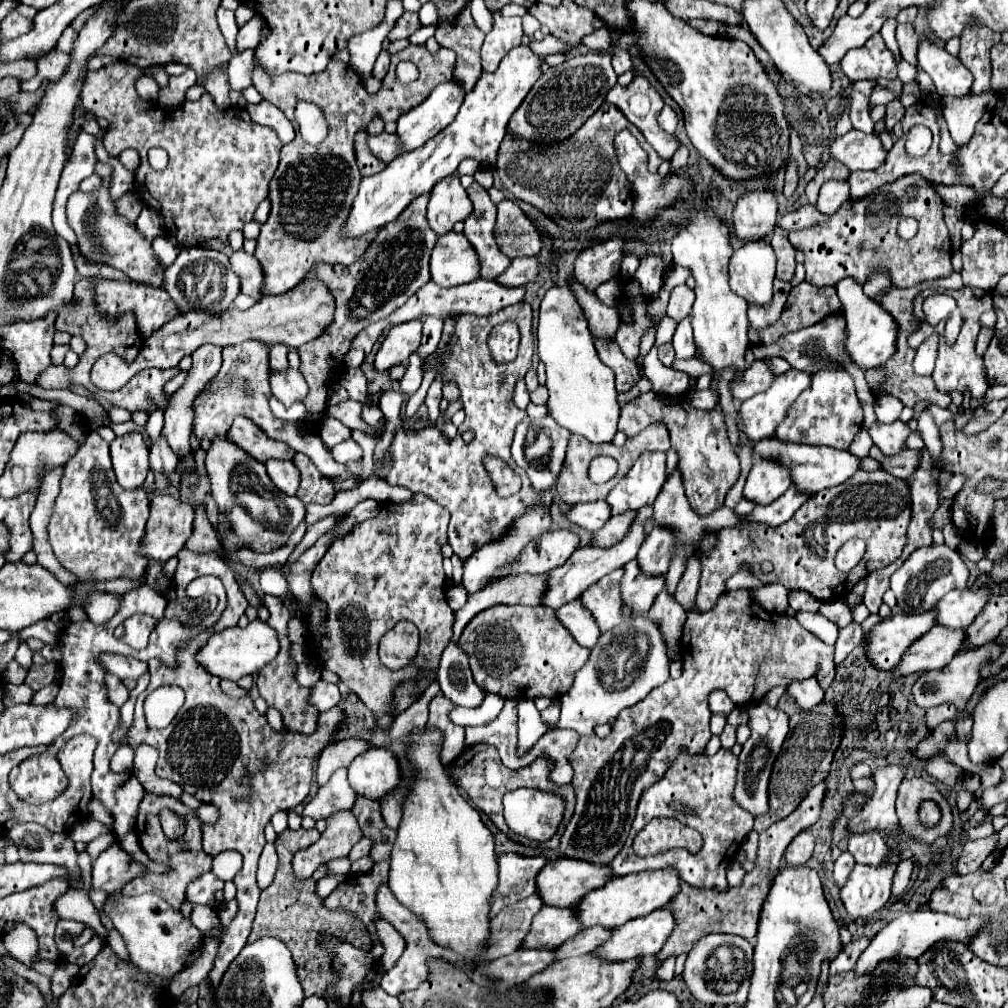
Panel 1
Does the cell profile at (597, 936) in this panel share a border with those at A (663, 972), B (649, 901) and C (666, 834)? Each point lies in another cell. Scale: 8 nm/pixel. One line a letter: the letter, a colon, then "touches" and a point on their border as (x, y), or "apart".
A: apart
B: touches (599, 924)
C: apart

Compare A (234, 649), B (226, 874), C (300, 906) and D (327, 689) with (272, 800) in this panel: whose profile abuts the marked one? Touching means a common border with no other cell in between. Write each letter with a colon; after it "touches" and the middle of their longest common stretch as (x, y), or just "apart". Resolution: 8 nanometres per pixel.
A: touches (204, 645)
B: touches (238, 852)
C: touches (254, 916)
D: touches (329, 708)

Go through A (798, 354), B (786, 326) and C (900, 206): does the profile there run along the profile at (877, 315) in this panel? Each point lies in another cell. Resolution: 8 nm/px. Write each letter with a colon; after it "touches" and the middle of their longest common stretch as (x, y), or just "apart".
A: touches (845, 340)
B: touches (838, 298)
C: touches (851, 277)

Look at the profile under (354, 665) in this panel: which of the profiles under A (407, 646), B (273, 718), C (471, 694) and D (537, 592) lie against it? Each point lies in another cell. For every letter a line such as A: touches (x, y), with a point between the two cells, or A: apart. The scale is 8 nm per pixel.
A: touches (384, 635)
B: apart
C: touches (440, 657)
D: touches (452, 626)

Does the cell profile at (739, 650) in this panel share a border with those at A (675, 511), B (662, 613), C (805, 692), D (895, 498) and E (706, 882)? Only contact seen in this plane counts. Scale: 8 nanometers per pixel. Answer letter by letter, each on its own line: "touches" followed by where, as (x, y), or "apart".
A: touches (688, 555)
B: touches (683, 624)
C: touches (806, 677)
D: touches (700, 580)
E: touches (648, 787)

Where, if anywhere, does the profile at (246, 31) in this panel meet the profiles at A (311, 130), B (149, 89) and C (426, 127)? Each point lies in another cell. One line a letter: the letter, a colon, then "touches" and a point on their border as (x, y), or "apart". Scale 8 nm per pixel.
A: apart
B: apart
C: apart

